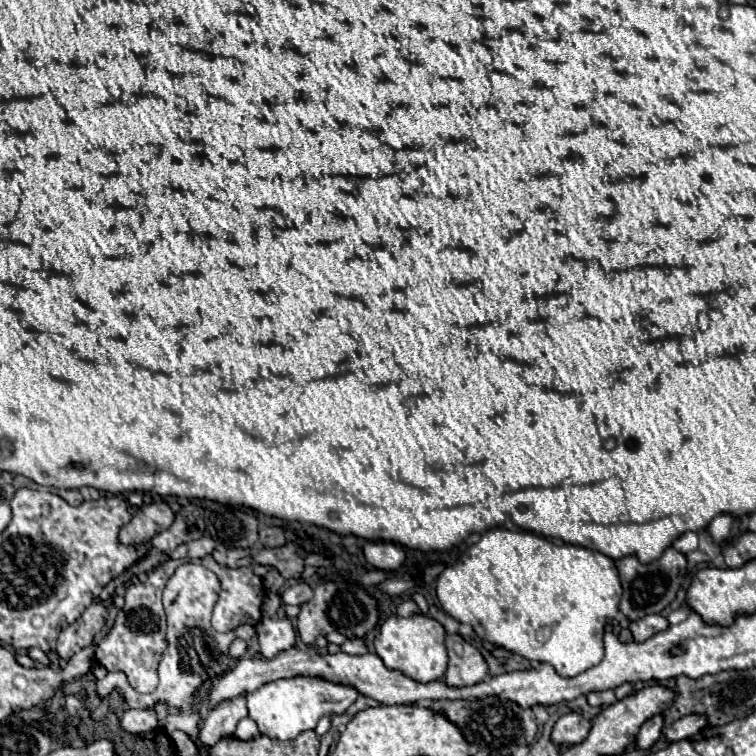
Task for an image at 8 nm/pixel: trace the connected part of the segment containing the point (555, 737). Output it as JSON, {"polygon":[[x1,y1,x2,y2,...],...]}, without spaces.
{"polygon":[[568,712,558,718,558,722,552,728,552,742,554,744,578,744,582,742,590,732,590,720,584,718,578,712]]}

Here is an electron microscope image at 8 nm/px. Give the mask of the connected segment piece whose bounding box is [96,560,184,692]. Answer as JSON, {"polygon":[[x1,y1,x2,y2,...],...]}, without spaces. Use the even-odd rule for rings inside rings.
{"polygon":[[168,560,160,568,146,574,146,580,140,584,130,584,124,594,124,624,126,628,112,628,96,648,96,662,108,672,124,672,128,684,138,692,152,692,158,684,158,662,160,654,166,648,164,642,164,610,162,610,162,590,174,570,184,560]]}

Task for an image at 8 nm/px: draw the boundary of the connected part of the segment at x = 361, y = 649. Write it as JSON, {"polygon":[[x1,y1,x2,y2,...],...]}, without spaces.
{"polygon":[[360,638,346,640,346,642,340,646,340,650,342,650,342,652,346,652,346,654,366,654,366,652,368,652,368,648,366,648,364,640,360,640]]}

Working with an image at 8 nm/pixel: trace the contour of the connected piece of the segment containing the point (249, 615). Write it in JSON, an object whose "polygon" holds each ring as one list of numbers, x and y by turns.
{"polygon":[[204,556,202,558,202,564,212,570,220,584,222,584,222,590,220,590,220,598,214,606,214,616,212,616,212,624,218,632,228,632,228,630,234,630,242,624,256,624,260,620,260,608,262,608,262,600,264,600,264,594,266,594,266,588,264,588,264,582,260,576,256,576,248,566,244,568,226,568,226,566,220,566,214,562,212,556]]}

